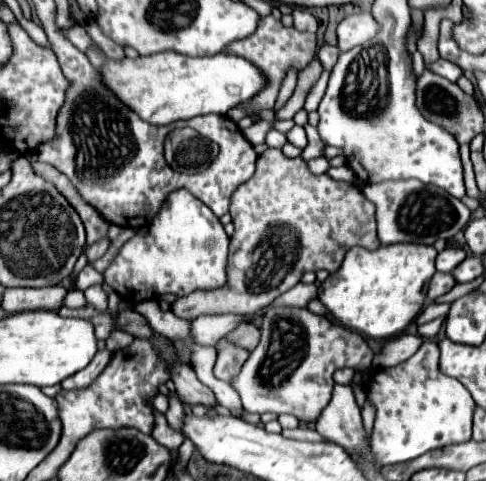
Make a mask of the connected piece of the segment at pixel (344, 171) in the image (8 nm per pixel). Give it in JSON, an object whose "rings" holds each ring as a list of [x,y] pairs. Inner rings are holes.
{"rings":[[[343,165],[343,167],[339,167],[339,169],[331,167],[327,173],[329,173],[331,177],[335,177],[335,179],[341,179],[341,181],[355,181],[355,173],[353,173],[347,165]]]}

